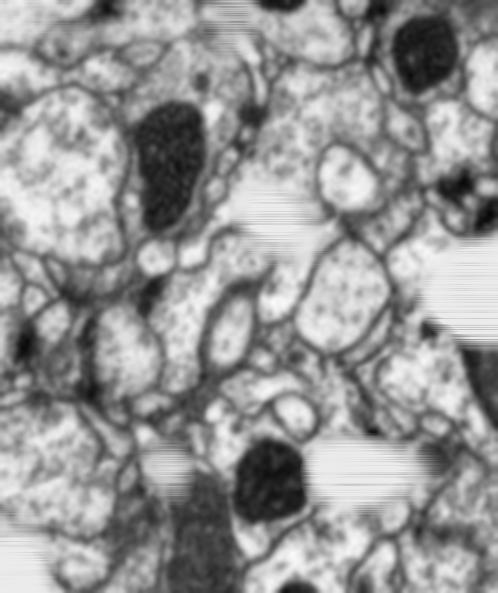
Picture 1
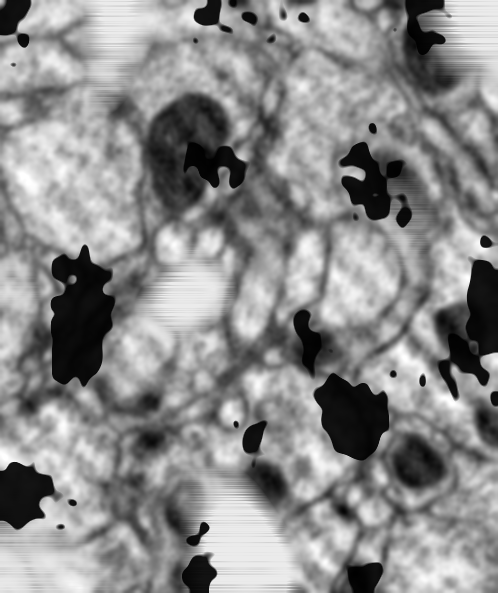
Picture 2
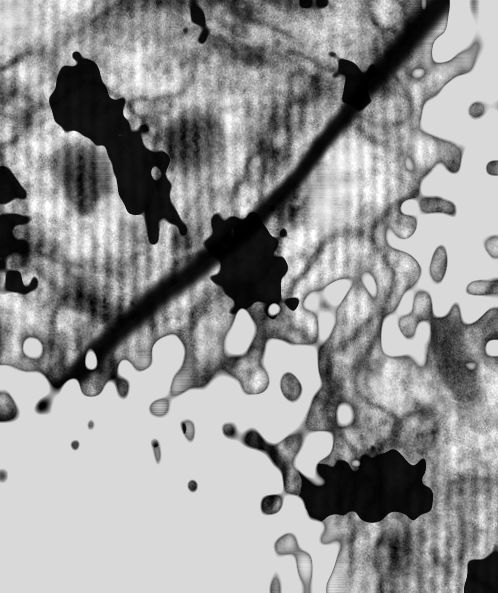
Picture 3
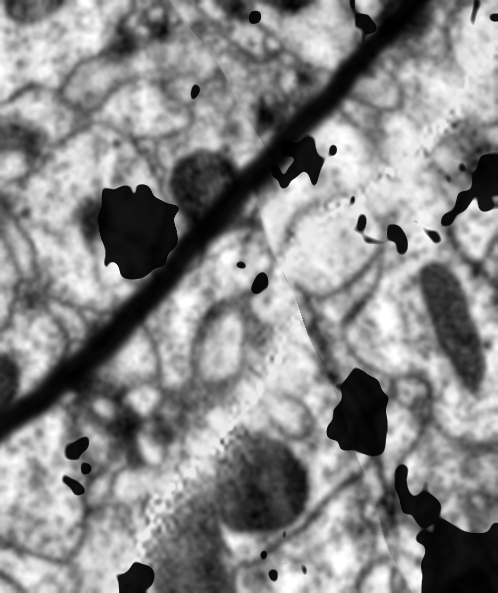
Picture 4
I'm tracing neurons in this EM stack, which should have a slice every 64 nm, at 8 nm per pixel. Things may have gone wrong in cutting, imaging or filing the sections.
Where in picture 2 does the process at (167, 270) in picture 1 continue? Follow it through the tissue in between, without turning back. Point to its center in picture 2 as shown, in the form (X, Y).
(175, 244)

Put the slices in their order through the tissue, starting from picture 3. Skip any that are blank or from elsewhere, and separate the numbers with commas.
3, 4, 1, 2

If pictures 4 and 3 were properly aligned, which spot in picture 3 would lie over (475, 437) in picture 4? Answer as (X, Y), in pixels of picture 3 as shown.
(480, 472)

